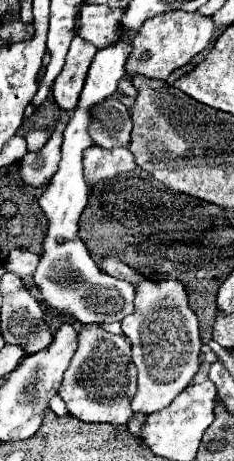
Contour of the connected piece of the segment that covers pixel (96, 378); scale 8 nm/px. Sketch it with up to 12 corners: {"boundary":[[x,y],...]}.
{"boundary":[[83,325],[59,395],[85,423],[127,423],[131,345]]}

